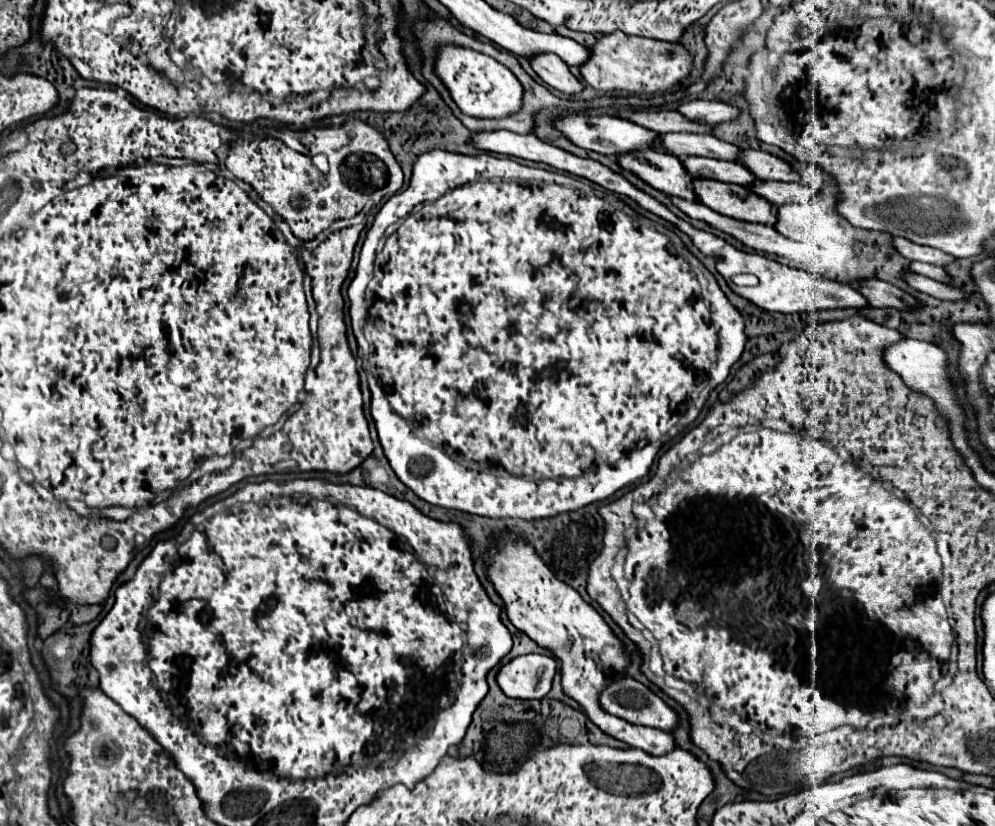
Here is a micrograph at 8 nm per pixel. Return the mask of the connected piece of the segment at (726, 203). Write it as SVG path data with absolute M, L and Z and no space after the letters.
M696 178L692 182L692 188L698 200L704 206L716 210L718 214L724 214L736 220L744 220L744 222L766 224L766 226L774 226L778 220L776 206L744 186L728 184L720 180Z

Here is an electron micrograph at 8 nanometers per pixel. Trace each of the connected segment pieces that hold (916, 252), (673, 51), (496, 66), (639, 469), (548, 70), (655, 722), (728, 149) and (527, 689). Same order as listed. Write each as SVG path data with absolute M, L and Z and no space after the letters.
M894 238L894 244L896 244L896 250L908 258L908 260L918 260L918 262L928 262L928 264L936 264L936 266L948 266L952 264L956 258L950 256L950 254L944 254L940 252L938 248L930 248L930 246L920 246L920 244L914 244L906 238Z
M612 32L602 36L592 48L592 58L588 64L580 66L584 82L592 86L600 96L610 96L614 92L630 94L656 94L666 92L674 84L680 84L694 70L694 54L676 42L628 36L622 32Z
M442 46L434 70L450 90L458 108L468 116L506 118L520 112L522 108L524 88L520 80L504 64L496 62L486 54L458 48L458 46Z
M434 148L434 150L428 150L428 152L424 152L424 154L420 154L420 156L418 156L418 158L416 158L416 162L414 162L414 164L412 164L412 178L410 178L410 184L408 184L408 188L406 188L406 190L402 190L402 192L398 192L398 194L394 194L394 196L392 196L392 198L390 198L390 200L388 200L388 201L387 201L387 202L386 202L386 203L385 203L385 204L384 204L384 205L383 205L383 206L382 206L382 207L381 207L381 209L380 209L380 210L379 210L379 212L378 212L378 213L377 213L377 214L376 214L376 216L375 216L375 219L374 219L374 222L373 222L373 224L372 224L372 226L371 226L371 227L370 227L370 229L369 229L369 230L368 230L368 231L367 231L367 235L366 235L366 239L368 239L368 237L369 237L369 238L370 238L370 237L371 237L371 238L370 238L370 239L374 239L374 237L377 237L377 238L379 238L379 239L380 239L380 238L383 238L383 237L385 237L385 231L386 231L386 229L387 229L387 228L388 228L388 227L389 227L389 226L390 226L390 225L391 225L391 224L394 224L394 222L396 222L396 220L400 220L400 222L398 222L398 226L396 226L396 230L394 230L394 232L392 232L392 234L390 234L390 236L386 236L386 238L384 238L384 246L382 246L382 250L380 250L380 254L377 254L377 253L376 253L376 252L361 252L361 253L360 253L360 260L361 260L361 259L365 259L365 260L367 260L367 259L368 259L368 273L365 273L365 274L364 274L364 273L362 273L362 272L364 272L364 271L358 271L358 270L362 270L362 269L357 269L357 271L356 271L356 276L355 276L355 278L354 278L354 279L353 279L353 280L352 280L352 282L351 282L351 284L350 284L350 286L349 286L349 288L348 288L348 291L347 291L347 294L348 294L348 297L349 297L349 300L350 300L350 309L349 309L349 313L350 313L350 318L351 318L351 327L352 327L352 330L353 330L353 331L354 331L354 336L356 336L356 339L357 339L357 340L358 340L358 342L360 342L360 339L363 339L363 338L364 338L364 340L365 340L365 338L366 338L366 343L364 343L364 344L366 344L366 345L358 345L358 350L359 350L359 348L360 348L360 352L362 352L362 351L365 351L365 350L368 350L368 362L370 362L370 372L372 372L372 374L374 374L374 376L376 376L376 378L375 378L375 377L374 377L374 376L370 376L370 379L369 379L369 380L368 380L368 385L369 385L369 388L370 388L370 392L372 392L372 404L370 404L370 414L372 414L372 418L374 418L374 422L376 422L376 430L377 430L377 434L378 434L378 438L380 438L380 440L382 440L382 450L384 450L384 456L386 456L386 458L388 458L388 462L390 462L390 466L392 466L392 470L394 470L394 472L396 472L396 476L398 476L398 478L400 478L400 480L402 480L402 482L404 482L404 484L406 484L406 486L408 486L408 488L410 488L410 490L412 490L412 492L414 492L414 494L418 494L418 496L420 496L420 498L422 498L422 500L426 500L426 502L430 502L430 504L434 504L434 506L444 506L444 508L450 508L450 510L460 510L460 512L468 512L468 514L478 514L478 516L486 516L486 518L522 518L522 520L540 520L540 518L550 518L550 516L558 516L558 514L562 514L562 512L574 512L574 510L580 510L580 508L584 508L584 506L588 506L588 504L592 504L592 502L602 502L602 500L608 500L608 498L612 498L612 496L614 496L614 494L616 494L616 492L618 492L618 490L622 490L622 488L624 488L624 486L632 486L632 484L636 484L636 482L638 482L638 480L642 480L642 478L646 478L646 476L648 476L648 472L650 472L650 468L652 468L652 464L654 464L654 458L656 458L656 454L658 454L658 450L660 450L660 448L662 448L662 444L664 444L664 442L666 442L666 440L668 440L668 432L670 432L670 430L672 430L672 428L674 428L674 426L678 426L678 424L680 424L680 420L682 420L682 418L684 418L684 416L686 416L686 412L688 412L688 408L690 408L690 406L692 406L692 404L696 404L696 402L698 402L698 398L700 398L700 400L702 400L702 398L704 398L704 396L708 396L708 390L712 390L712 388L706 388L706 390L704 390L704 386L706 386L706 380L708 380L708 382L710 382L710 386L718 386L718 384L722 384L722 382L724 382L724 380L726 380L726 378L728 378L728 374L730 374L730 368L732 368L732 364L734 364L734 362L738 362L738 358L740 358L740 356L742 356L742 352L744 352L744 344L746 344L746 340L748 340L748 336L746 336L746 332L744 332L744 328L746 328L746 322L744 322L744 316L742 316L742 314L740 314L740 312L738 312L738 310L736 310L736 308L734 308L734 306L732 306L732 304L730 304L730 302L728 302L728 298L726 298L726 296L724 296L724 292L722 292L722 290L720 290L720 286L718 286L718 282L716 282L716 278L714 278L714 274L712 274L712 273L710 273L710 272L709 272L709 271L708 271L708 270L707 270L707 269L706 269L706 268L705 268L705 267L704 267L704 266L703 266L703 264L702 264L702 263L701 263L701 262L700 262L700 261L699 261L699 259L697 259L697 258L696 258L696 257L695 257L695 256L694 256L694 255L693 255L693 254L692 254L692 253L691 253L691 252L690 252L690 251L689 251L689 250L688 250L688 249L687 249L687 248L686 248L686 247L685 247L685 245L684 245L684 246L682 246L682 244L674 244L674 238L670 238L670 230L666 230L666 228L664 228L664 226L660 226L660 224L658 224L658 222L654 222L654 220L650 220L650 218L646 218L646 216L642 216L642 214L638 214L638 212L636 212L636 210L634 210L634 208L630 208L630 206L628 206L628 204L626 204L626 202L622 202L622 200L620 200L620 198L618 198L618 196L616 196L616 194L610 194L610 192L606 192L606 190L600 190L600 188L594 188L594 186L592 186L592 184L584 184L584 182L580 182L580 180L576 180L576 178L572 178L572 176L566 176L566 174L558 174L558 172L548 172L548 170L542 170L542 168L528 168L528 166L524 166L524 164L520 164L520 162L516 162L516 160L510 160L510 158L498 158L498 156L492 156L492 154L486 154L486 152L484 152L484 154L476 154L476 156L468 156L468 154L458 154L458 152L448 152L448 150L440 150L440 148Z
M542 54L530 60L534 72L552 88L564 92L564 94L580 94L584 90L584 84L574 78L574 74L568 70L568 66L554 54Z
M634 678L612 682L600 696L600 704L606 712L620 716L630 724L652 726L664 732L678 728L680 716L658 694Z
M664 134L660 136L664 144L668 144L668 152L676 156L706 156L716 160L730 160L738 162L742 150L730 142L718 140L716 136L708 134Z
M526 654L510 660L498 672L498 684L510 698L544 698L556 676L558 662L544 654Z

